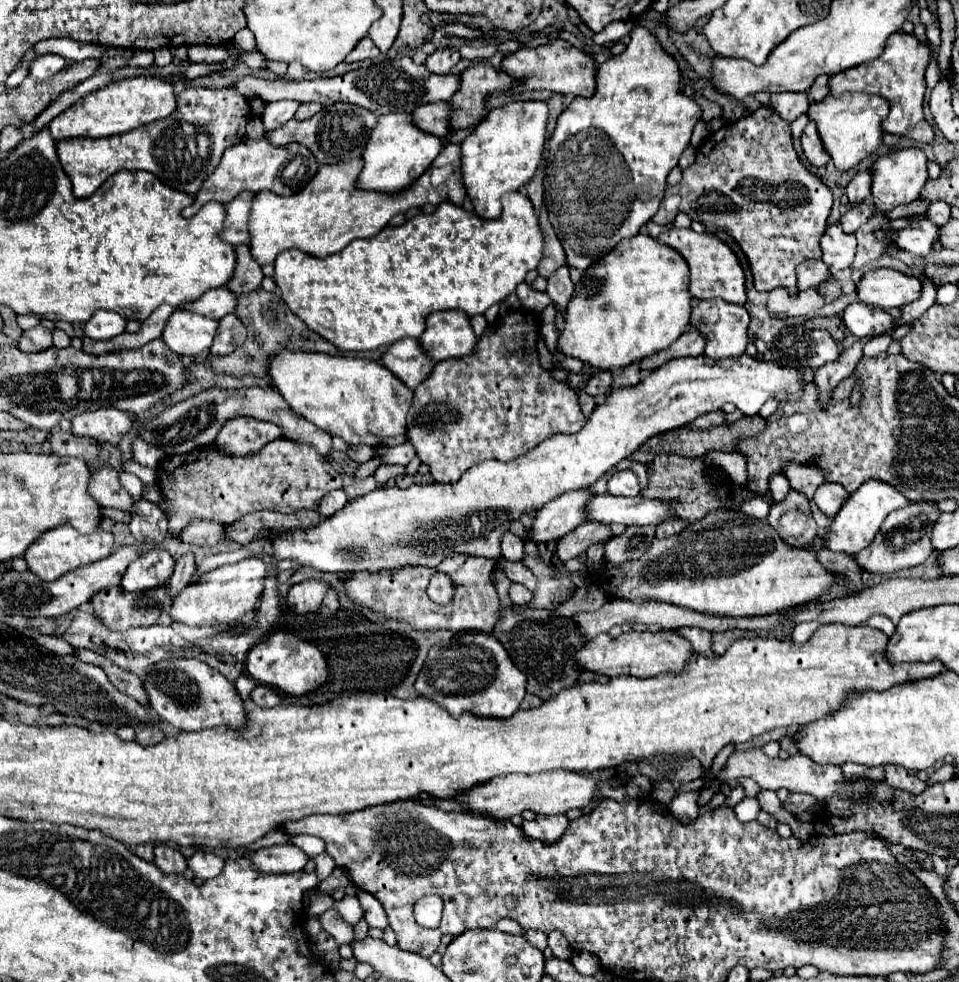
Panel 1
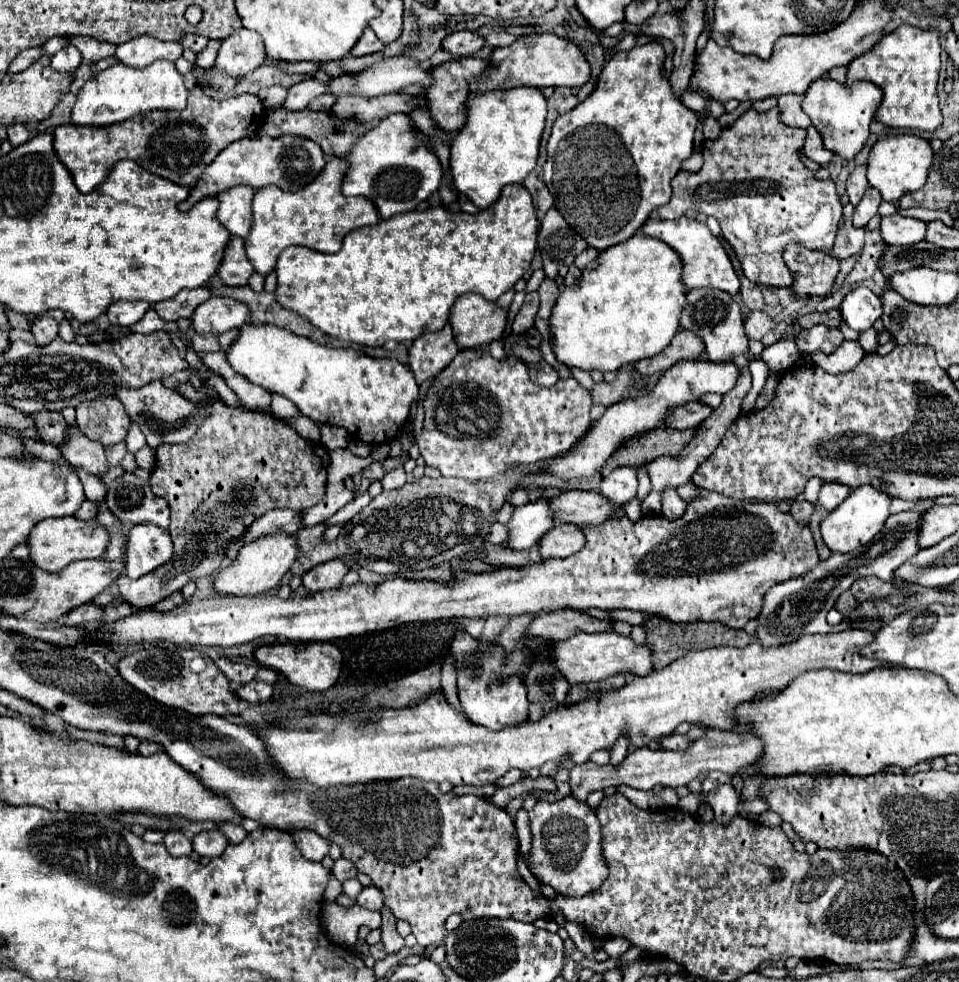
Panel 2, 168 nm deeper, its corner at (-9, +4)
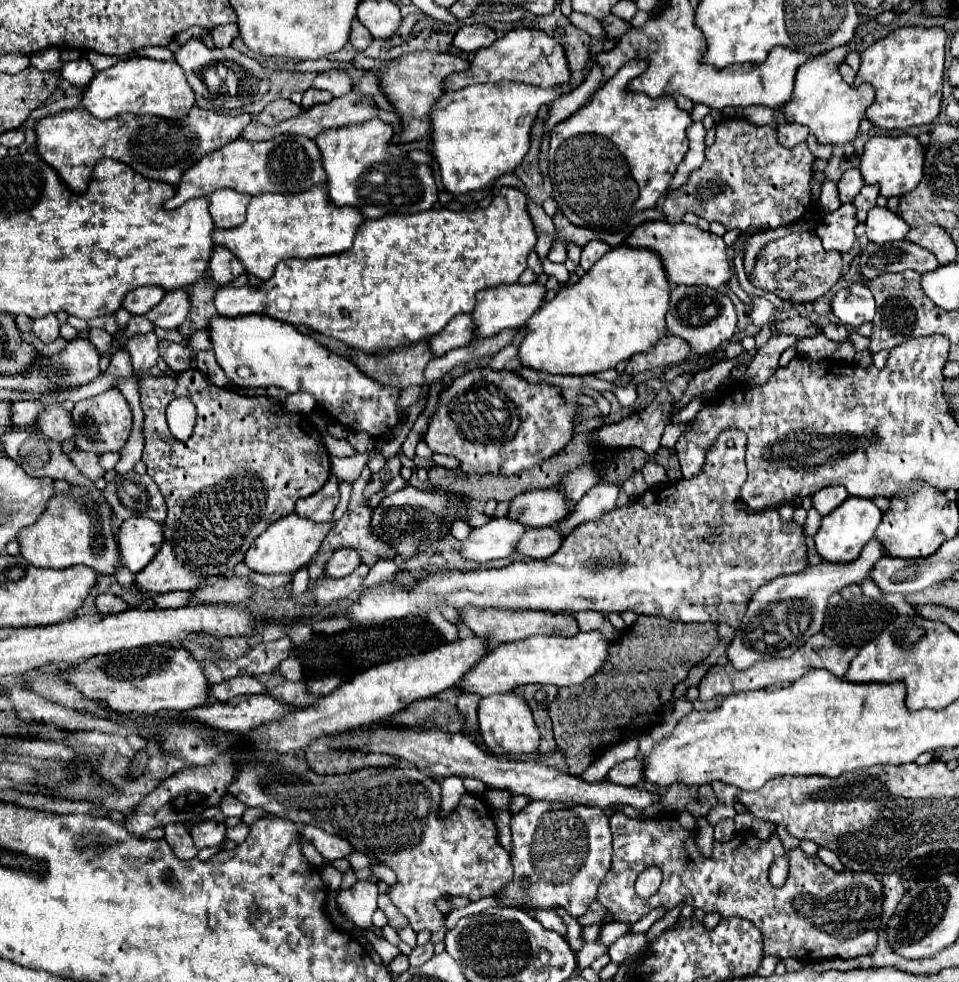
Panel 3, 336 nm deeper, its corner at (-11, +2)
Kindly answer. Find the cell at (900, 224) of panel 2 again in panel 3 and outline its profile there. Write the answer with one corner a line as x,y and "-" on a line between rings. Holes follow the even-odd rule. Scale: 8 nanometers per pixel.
874,207
868,211
866,219
866,237
872,243
888,243
888,241
902,241
908,235
908,223
902,221
900,215

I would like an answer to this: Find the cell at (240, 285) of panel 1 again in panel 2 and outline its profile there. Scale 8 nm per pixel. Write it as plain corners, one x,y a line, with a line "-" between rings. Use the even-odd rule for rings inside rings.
230,237
230,243
226,245
226,251
222,257
222,263
216,271
216,277
224,285
244,285
252,273
254,273
254,267
246,259
242,239

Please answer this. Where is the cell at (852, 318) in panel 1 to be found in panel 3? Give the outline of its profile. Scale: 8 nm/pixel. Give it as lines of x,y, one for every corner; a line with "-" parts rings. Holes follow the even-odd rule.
850,285
838,291
832,299
832,313
844,323
858,329
874,319
874,297
866,285

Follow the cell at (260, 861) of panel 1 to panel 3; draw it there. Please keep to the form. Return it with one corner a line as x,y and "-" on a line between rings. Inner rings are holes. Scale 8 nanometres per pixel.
306,825
302,829
302,837
306,843
312,843
318,849
318,853
328,861
342,859
352,851
352,847
348,847
348,841
344,841
340,837
332,837
328,833
324,833
322,829
316,829
310,825

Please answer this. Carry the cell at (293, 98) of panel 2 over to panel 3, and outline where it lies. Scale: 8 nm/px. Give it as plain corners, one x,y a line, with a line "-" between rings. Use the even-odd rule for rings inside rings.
332,69
326,73
318,73
316,79
312,81
314,89
324,89
328,93
332,93
334,97
342,97
352,89
352,81
350,75
342,69

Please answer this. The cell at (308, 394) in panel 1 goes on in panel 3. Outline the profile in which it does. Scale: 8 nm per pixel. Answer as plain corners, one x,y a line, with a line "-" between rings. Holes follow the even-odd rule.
220,317
210,319
210,341
216,353
216,361
226,371
228,379
240,387
278,387
288,395
310,393
316,399
316,409
328,417
350,423
354,431
368,433
374,441
382,441
402,419
402,409
398,407
400,389
384,387
360,371
350,359
344,359
310,335
300,333
288,323
280,323
272,317

